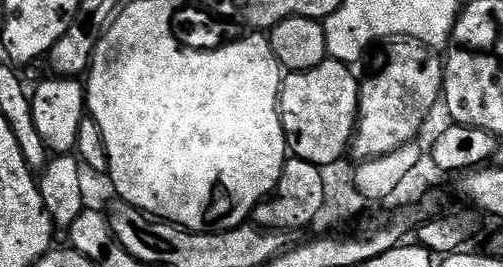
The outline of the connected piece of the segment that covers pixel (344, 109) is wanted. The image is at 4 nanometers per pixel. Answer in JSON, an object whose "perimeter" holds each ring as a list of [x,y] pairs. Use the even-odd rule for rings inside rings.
{"perimeter":[[[327,59],[305,72],[288,72],[280,85],[280,121],[284,127],[284,137],[288,151],[295,159],[305,160],[311,164],[327,166],[340,160],[349,151],[352,136],[356,132],[356,118],[360,115],[361,81],[351,67],[338,60]]]}

